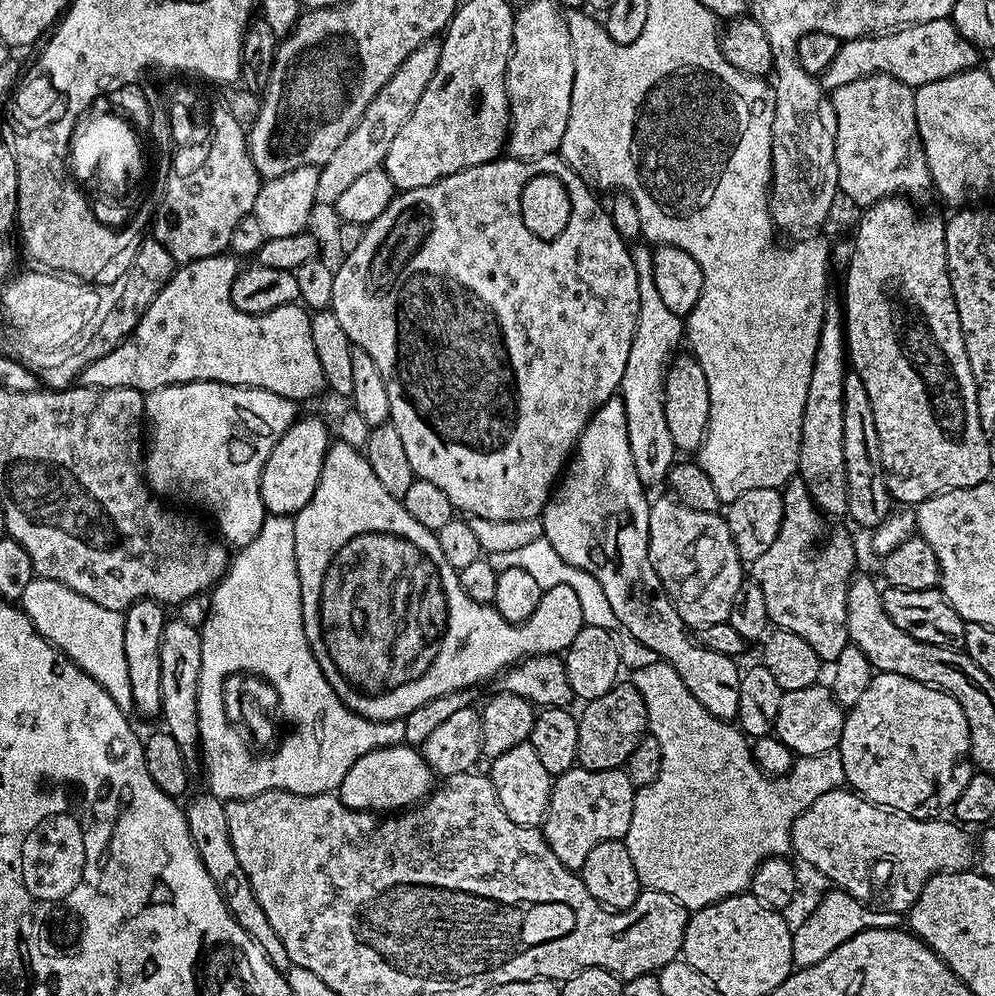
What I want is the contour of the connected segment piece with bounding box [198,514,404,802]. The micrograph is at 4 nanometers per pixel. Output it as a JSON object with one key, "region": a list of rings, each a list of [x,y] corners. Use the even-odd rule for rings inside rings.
{"region":[[[268,514],[268,515],[265,515],[265,517],[266,517],[266,518],[265,518],[265,520],[264,520],[264,517],[263,517],[263,519],[261,519],[261,520],[260,520],[260,521],[259,521],[259,524],[258,524],[258,527],[257,527],[257,530],[256,530],[256,537],[254,537],[254,538],[253,538],[253,539],[252,539],[252,540],[251,540],[251,542],[250,542],[250,543],[248,543],[248,544],[247,544],[247,545],[246,545],[246,546],[245,546],[245,548],[241,548],[241,549],[239,549],[239,551],[237,551],[237,552],[236,552],[236,553],[235,553],[235,555],[233,555],[233,556],[232,556],[232,557],[231,557],[231,560],[230,560],[230,563],[229,563],[229,566],[228,566],[228,570],[227,570],[227,572],[225,572],[225,574],[224,574],[224,576],[223,576],[223,578],[221,578],[221,579],[220,579],[220,582],[219,582],[219,584],[217,584],[217,585],[216,585],[216,587],[215,587],[215,588],[213,588],[213,589],[211,589],[211,592],[210,592],[210,597],[211,597],[211,596],[212,596],[212,613],[210,613],[210,614],[209,614],[209,616],[208,616],[208,617],[206,617],[206,618],[205,618],[205,620],[204,620],[204,624],[203,624],[203,623],[202,623],[202,627],[201,627],[201,628],[200,628],[200,637],[201,637],[201,638],[202,638],[202,670],[201,670],[201,671],[200,671],[200,709],[199,709],[199,710],[198,710],[198,730],[199,730],[199,731],[200,731],[200,746],[199,746],[199,749],[198,749],[198,752],[199,752],[199,755],[200,755],[200,756],[201,756],[201,757],[202,757],[202,760],[203,760],[203,756],[204,756],[204,776],[205,776],[205,778],[206,778],[206,779],[208,779],[208,784],[206,784],[206,788],[207,788],[207,791],[210,791],[210,792],[213,792],[213,794],[215,794],[215,796],[217,796],[217,798],[218,798],[218,799],[219,799],[219,800],[223,800],[223,801],[225,801],[225,802],[227,802],[227,801],[230,801],[230,800],[245,800],[245,799],[246,799],[246,798],[250,798],[250,797],[251,797],[251,796],[253,796],[253,795],[254,795],[254,794],[262,794],[262,793],[263,793],[263,792],[265,792],[265,791],[266,791],[266,790],[270,790],[270,789],[271,789],[271,788],[277,788],[277,789],[278,789],[278,790],[286,790],[286,791],[287,791],[287,792],[293,792],[293,793],[294,793],[294,794],[322,794],[322,793],[323,793],[323,792],[330,792],[330,793],[335,793],[335,792],[336,792],[336,791],[337,791],[337,789],[339,789],[339,786],[340,786],[340,783],[341,783],[341,782],[342,782],[342,778],[346,778],[346,774],[347,774],[347,773],[348,773],[348,771],[349,771],[349,770],[350,770],[350,766],[354,766],[354,762],[358,762],[358,758],[362,758],[362,754],[370,754],[370,750],[378,750],[378,749],[379,749],[379,748],[385,748],[385,747],[386,747],[386,746],[394,746],[394,745],[395,745],[395,744],[403,744],[403,743],[404,743],[404,722],[403,722],[403,720],[367,720],[367,719],[366,719],[366,718],[362,718],[362,717],[361,717],[361,716],[360,716],[360,715],[358,715],[358,714],[357,714],[357,713],[356,713],[356,712],[355,712],[355,711],[354,711],[354,710],[350,710],[350,709],[349,709],[349,708],[348,708],[348,707],[347,707],[347,706],[345,706],[345,705],[344,705],[344,703],[343,703],[343,702],[342,702],[342,701],[340,701],[340,699],[339,699],[339,698],[338,698],[338,694],[334,694],[334,690],[333,690],[333,689],[332,689],[332,687],[331,687],[331,686],[330,686],[330,682],[326,682],[326,678],[325,678],[325,677],[324,677],[324,675],[323,675],[323,674],[322,674],[322,670],[321,670],[321,669],[320,669],[320,667],[319,667],[319,666],[318,666],[318,662],[317,662],[317,661],[316,661],[316,659],[315,659],[315,658],[314,658],[314,654],[313,654],[313,653],[312,653],[312,651],[311,651],[311,650],[310,650],[310,646],[309,646],[309,645],[308,645],[308,639],[307,639],[307,638],[306,638],[306,630],[305,630],[305,629],[304,629],[304,623],[303,623],[303,622],[302,622],[302,590],[301,590],[301,589],[300,589],[300,583],[299,583],[299,582],[298,582],[298,566],[297,566],[297,565],[296,565],[296,555],[295,555],[295,554],[294,554],[294,519],[293,519],[293,517],[291,517],[291,516],[273,516],[273,515],[271,515],[271,514]],[[235,672],[244,672],[244,673],[243,673],[243,674],[251,674],[251,675],[252,675],[252,676],[253,676],[253,677],[260,677],[260,678],[261,678],[261,679],[262,679],[262,680],[265,680],[265,681],[267,681],[267,682],[268,682],[268,683],[269,683],[269,684],[271,684],[271,686],[272,686],[272,688],[273,688],[273,690],[274,690],[274,691],[275,691],[275,692],[276,692],[276,694],[277,694],[277,698],[278,698],[278,700],[279,700],[279,707],[278,707],[278,712],[279,712],[279,715],[280,715],[280,716],[281,716],[281,714],[282,714],[282,715],[284,715],[284,720],[285,720],[285,722],[286,722],[286,723],[288,723],[288,724],[289,724],[289,728],[288,728],[288,733],[286,733],[286,734],[285,734],[285,736],[284,736],[284,741],[282,741],[282,742],[281,742],[281,740],[280,740],[280,741],[279,741],[279,743],[277,743],[277,744],[276,744],[276,745],[275,745],[275,748],[276,748],[276,747],[277,747],[277,748],[276,748],[276,752],[272,752],[272,753],[270,753],[270,754],[269,754],[269,756],[260,756],[260,757],[256,757],[256,756],[252,756],[252,752],[251,752],[251,750],[250,750],[250,749],[248,749],[248,744],[249,744],[249,741],[248,741],[248,740],[247,740],[247,739],[245,739],[245,740],[246,740],[246,741],[244,741],[244,740],[228,740],[228,716],[227,716],[227,714],[226,714],[226,713],[224,713],[224,679],[226,679],[226,678],[227,678],[227,676],[232,676],[232,675],[234,675],[234,674],[235,674]]]}

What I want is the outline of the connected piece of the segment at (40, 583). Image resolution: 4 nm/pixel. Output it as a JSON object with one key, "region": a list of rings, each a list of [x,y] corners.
{"region":[[[36,576],[30,582],[30,586],[26,586],[18,604],[24,609],[24,613],[30,618],[32,625],[55,648],[65,652],[80,667],[81,672],[90,674],[90,678],[94,678],[94,682],[98,682],[102,686],[102,690],[106,690],[106,694],[110,694],[110,698],[114,698],[114,702],[118,702],[120,708],[125,710],[132,708],[130,670],[126,670],[126,658],[124,657],[124,612],[106,610],[106,606],[98,606],[98,602],[90,602],[90,598],[70,590],[64,584],[47,580],[41,576]]]}

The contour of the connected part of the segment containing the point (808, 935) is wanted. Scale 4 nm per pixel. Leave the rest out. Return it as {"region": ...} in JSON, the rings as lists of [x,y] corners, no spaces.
{"region":[[[833,887],[818,902],[812,914],[793,929],[791,940],[792,963],[797,969],[808,968],[826,958],[840,944],[854,937],[856,933],[867,928],[897,928],[901,929],[906,922],[905,915],[900,912],[868,910],[863,901],[854,899],[849,892]]]}

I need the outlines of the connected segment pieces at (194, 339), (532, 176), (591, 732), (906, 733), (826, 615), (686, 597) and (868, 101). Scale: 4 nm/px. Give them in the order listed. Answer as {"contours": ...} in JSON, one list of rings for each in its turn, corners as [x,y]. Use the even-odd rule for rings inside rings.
{"contours":[[[[221,254],[195,260],[177,267],[175,274],[162,286],[158,298],[150,302],[146,314],[138,322],[128,339],[110,354],[88,364],[80,373],[81,385],[94,388],[137,388],[149,393],[171,384],[188,384],[191,380],[216,380],[219,384],[238,384],[242,388],[270,390],[287,400],[303,402],[320,391],[325,391],[322,365],[314,354],[310,338],[310,315],[299,303],[278,306],[255,316],[246,314],[232,305],[230,290],[240,272],[237,257]]],[[[556,154],[533,160],[497,158],[443,176],[430,186],[401,191],[393,195],[390,206],[386,206],[386,210],[365,227],[362,242],[343,257],[340,268],[338,264],[334,271],[332,313],[353,345],[366,350],[366,354],[374,358],[374,366],[378,366],[378,374],[382,374],[382,382],[386,382],[390,423],[402,438],[413,477],[434,482],[434,486],[450,498],[453,509],[468,518],[514,520],[539,517],[548,505],[548,497],[552,495],[588,419],[611,396],[617,395],[622,374],[626,374],[626,358],[630,354],[640,305],[636,267],[629,245],[618,234],[609,209],[596,201],[597,193],[568,165],[567,159],[560,158]],[[548,170],[556,170],[556,174],[570,184],[572,222],[560,238],[548,238]],[[548,244],[552,244],[550,258],[556,258],[556,262],[548,260]]],[[[617,682],[613,688],[606,690],[602,698],[594,698],[583,705],[578,712],[578,754],[576,764],[586,770],[610,770],[611,768],[623,769],[628,763],[630,754],[634,754],[634,746],[648,732],[648,715],[646,702],[642,694],[631,682]]],[[[876,672],[862,698],[847,709],[838,751],[844,779],[851,791],[919,820],[931,820],[947,813],[956,803],[958,794],[966,790],[966,782],[970,782],[974,771],[970,759],[970,730],[966,726],[966,714],[962,714],[962,706],[958,706],[956,699],[941,688],[889,672]]],[[[799,478],[789,480],[782,489],[782,495],[784,513],[778,538],[774,538],[770,550],[765,550],[762,558],[751,561],[750,576],[758,586],[762,586],[769,621],[777,629],[798,634],[798,638],[804,639],[814,649],[814,654],[818,654],[821,662],[835,662],[838,654],[842,654],[842,650],[846,650],[846,646],[850,643],[846,602],[848,588],[852,585],[854,573],[857,571],[856,544],[852,541],[851,534],[844,528],[832,528],[824,536],[825,517],[814,502],[814,498],[810,496],[810,490],[804,480]]],[[[653,499],[650,504],[650,526],[648,527],[650,562],[662,586],[668,592],[668,597],[672,599],[672,604],[684,619],[685,625],[701,630],[712,623],[727,621],[730,614],[730,602],[734,602],[734,593],[738,591],[738,586],[746,578],[746,564],[740,559],[738,550],[734,546],[734,538],[730,534],[727,519],[720,512],[694,510],[684,507],[675,499],[667,499]]],[[[874,74],[835,89],[831,98],[838,118],[836,157],[843,195],[848,195],[859,206],[867,206],[888,196],[907,194],[916,198],[919,192],[932,188],[918,134],[916,94],[910,85],[898,82],[893,76]]]]}

